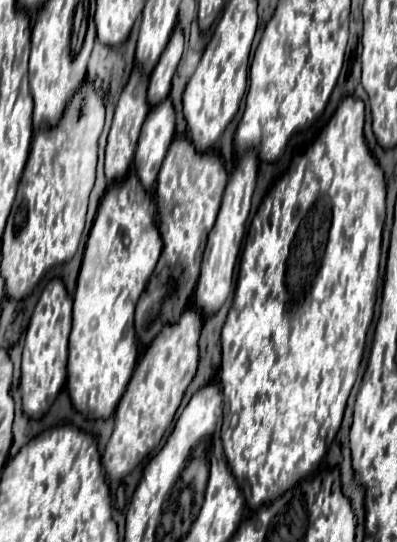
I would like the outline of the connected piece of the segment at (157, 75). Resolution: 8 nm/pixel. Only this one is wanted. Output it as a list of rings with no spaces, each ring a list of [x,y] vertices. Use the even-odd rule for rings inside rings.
[[[175,28],[157,68],[151,74],[149,80],[149,92],[147,92],[147,100],[151,106],[157,106],[159,102],[163,102],[169,96],[171,90],[171,78],[175,74],[175,68],[179,64],[179,58],[183,54],[183,32],[179,28]]]

